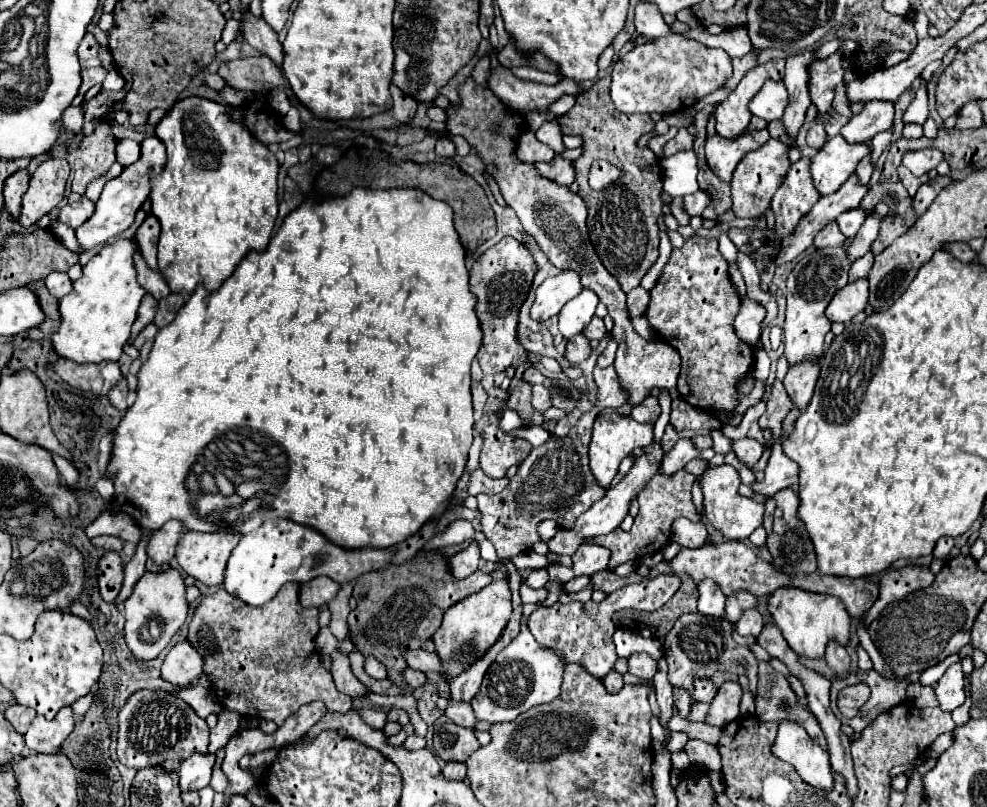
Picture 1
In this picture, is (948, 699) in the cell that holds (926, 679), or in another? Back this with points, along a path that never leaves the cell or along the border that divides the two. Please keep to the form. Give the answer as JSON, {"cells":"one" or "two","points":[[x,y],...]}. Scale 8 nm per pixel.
{"cells":"two","points":[[934,686],[945,674],[945,671],[953,663],[960,660]]}

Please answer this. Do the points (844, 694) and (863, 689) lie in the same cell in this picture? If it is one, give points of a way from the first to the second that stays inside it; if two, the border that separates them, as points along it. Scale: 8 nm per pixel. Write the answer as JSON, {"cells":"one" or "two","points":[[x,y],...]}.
{"cells":"one","points":[[855,696]]}

